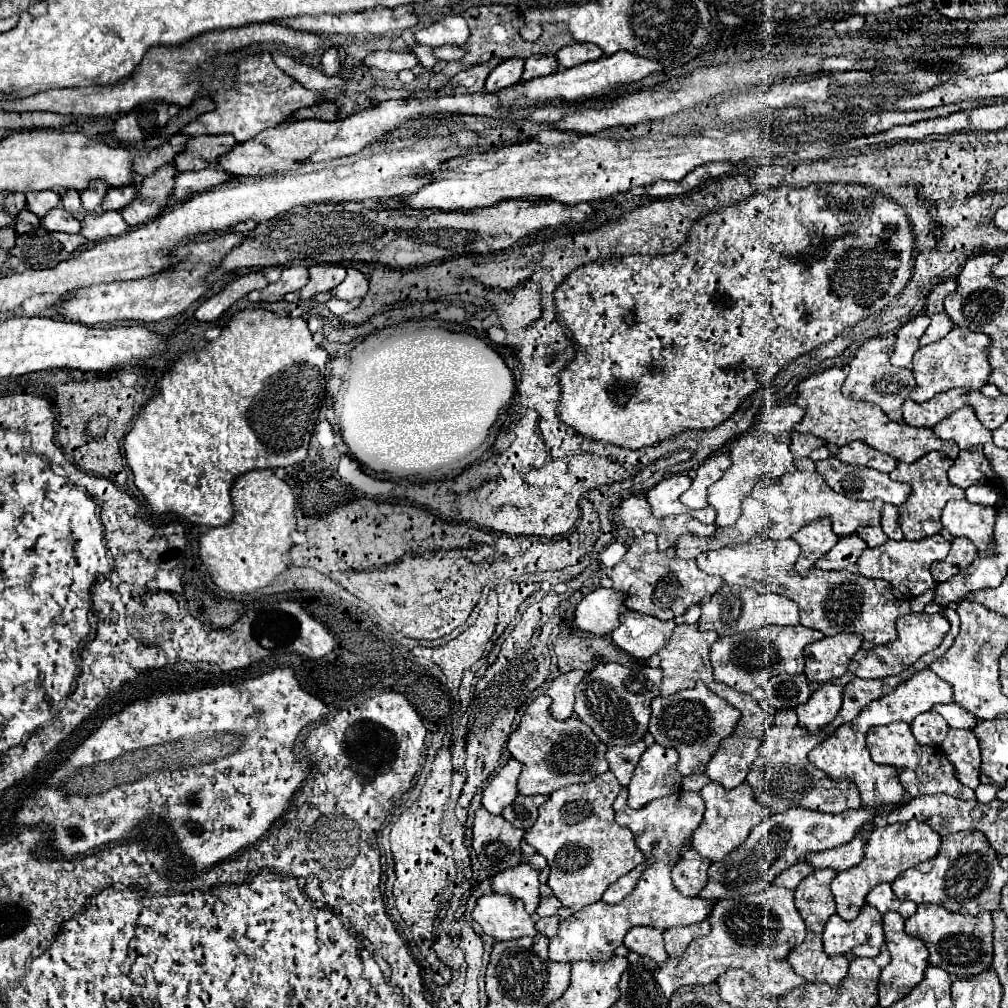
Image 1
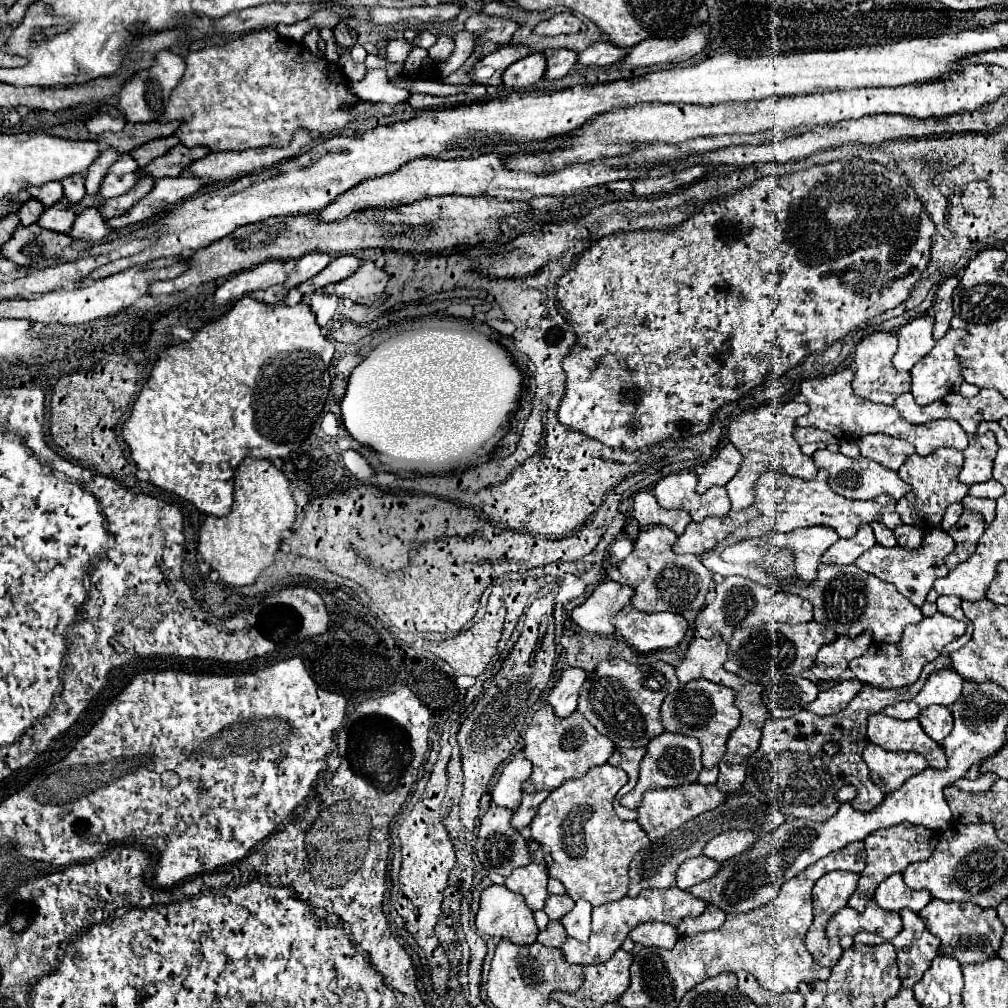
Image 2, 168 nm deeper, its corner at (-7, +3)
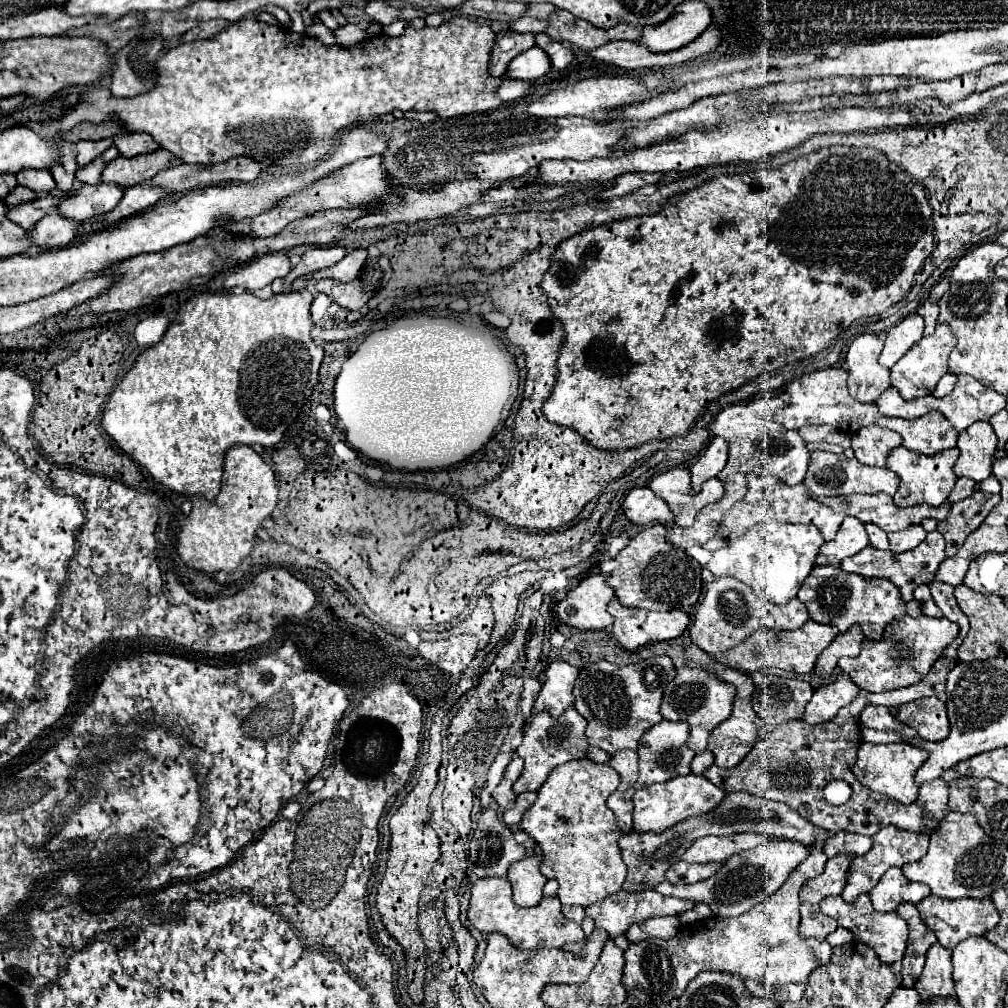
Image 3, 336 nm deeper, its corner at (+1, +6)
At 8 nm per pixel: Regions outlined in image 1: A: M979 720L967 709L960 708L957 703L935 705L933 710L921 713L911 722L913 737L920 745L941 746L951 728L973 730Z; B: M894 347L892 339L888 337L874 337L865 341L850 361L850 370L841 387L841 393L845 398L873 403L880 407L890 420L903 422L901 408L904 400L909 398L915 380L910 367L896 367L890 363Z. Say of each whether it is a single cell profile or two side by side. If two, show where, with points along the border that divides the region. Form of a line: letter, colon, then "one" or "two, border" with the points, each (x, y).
A: two, border (933, 711), (936, 711), (951, 727)
B: one

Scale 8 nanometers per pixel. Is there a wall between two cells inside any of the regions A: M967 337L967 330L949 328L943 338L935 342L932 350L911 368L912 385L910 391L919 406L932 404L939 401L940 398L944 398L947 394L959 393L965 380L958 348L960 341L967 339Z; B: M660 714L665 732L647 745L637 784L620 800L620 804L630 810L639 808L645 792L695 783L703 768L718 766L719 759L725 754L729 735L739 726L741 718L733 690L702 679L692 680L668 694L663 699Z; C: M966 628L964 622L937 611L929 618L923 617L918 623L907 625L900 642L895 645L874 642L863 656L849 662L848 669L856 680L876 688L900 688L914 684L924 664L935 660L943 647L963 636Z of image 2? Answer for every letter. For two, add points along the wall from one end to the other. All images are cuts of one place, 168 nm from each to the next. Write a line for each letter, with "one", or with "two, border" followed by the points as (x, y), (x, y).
A: one
B: two, border (665, 731), (694, 737), (701, 748), (701, 764), (703, 767)
C: one

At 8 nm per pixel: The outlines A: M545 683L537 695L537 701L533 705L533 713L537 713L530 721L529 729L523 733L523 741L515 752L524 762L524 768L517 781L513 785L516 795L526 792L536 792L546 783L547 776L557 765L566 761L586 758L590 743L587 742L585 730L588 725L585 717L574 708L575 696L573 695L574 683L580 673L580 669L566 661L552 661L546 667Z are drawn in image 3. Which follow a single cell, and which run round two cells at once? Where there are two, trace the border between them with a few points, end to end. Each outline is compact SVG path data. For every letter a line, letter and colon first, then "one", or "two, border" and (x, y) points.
A: two, border (573, 707), (567, 708), (556, 717), (544, 710), (537, 713)

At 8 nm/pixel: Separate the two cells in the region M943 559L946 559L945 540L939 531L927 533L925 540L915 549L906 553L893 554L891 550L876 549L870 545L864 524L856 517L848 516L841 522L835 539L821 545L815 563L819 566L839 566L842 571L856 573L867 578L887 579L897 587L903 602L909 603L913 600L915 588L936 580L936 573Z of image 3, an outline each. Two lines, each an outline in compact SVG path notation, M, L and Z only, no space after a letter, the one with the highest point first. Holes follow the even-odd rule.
M845 517L835 539L821 545L815 563L819 566L839 566L843 559L857 555L869 544L864 524L856 517Z
M932 531L932 533L927 533L925 540L918 547L906 553L893 554L891 550L876 549L876 547L869 544L869 546L865 547L857 555L843 559L839 567L842 571L856 573L863 577L887 579L888 582L897 587L903 602L909 603L909 601L913 600L913 591L915 591L915 588L936 580L936 573L943 559L946 559L944 537L939 531Z

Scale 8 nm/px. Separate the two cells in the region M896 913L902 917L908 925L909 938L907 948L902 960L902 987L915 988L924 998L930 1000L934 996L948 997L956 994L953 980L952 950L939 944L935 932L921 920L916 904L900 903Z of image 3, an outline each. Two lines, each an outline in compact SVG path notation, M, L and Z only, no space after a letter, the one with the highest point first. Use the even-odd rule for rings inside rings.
M900 903L896 913L902 917L908 925L909 938L907 948L902 960L902 987L914 988L915 983L919 980L926 953L933 943L938 942L935 932L921 920L916 904Z
M939 942L933 943L927 950L922 973L914 988L924 1000L954 995L953 969L952 950Z

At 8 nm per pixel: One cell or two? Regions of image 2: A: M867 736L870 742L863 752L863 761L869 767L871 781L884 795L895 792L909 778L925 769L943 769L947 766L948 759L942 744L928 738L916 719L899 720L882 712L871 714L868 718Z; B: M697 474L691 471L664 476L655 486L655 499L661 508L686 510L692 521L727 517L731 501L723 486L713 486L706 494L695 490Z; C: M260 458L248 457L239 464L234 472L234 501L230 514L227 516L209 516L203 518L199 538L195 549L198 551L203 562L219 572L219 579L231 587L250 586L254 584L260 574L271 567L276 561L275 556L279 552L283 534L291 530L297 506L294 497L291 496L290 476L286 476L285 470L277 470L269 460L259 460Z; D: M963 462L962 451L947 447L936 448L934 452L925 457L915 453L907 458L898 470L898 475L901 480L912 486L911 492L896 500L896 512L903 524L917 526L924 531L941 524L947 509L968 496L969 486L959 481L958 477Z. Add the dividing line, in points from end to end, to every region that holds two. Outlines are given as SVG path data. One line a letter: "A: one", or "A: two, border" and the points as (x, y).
A: two, border (870, 741), (889, 751), (914, 751), (926, 761), (928, 767)
B: one
C: one
D: one

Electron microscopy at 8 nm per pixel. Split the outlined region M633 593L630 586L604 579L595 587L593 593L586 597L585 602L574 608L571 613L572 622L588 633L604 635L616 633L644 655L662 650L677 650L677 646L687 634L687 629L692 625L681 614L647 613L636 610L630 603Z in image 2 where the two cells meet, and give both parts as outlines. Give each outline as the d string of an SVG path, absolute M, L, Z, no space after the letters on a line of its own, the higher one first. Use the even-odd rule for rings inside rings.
M604 579L595 587L593 593L586 597L585 602L574 608L571 613L572 622L588 633L616 633L612 624L613 618L623 606L630 603L633 593L630 586Z
M631 603L623 606L612 621L616 634L644 655L662 650L677 650L692 626L681 614L647 613L636 610Z

